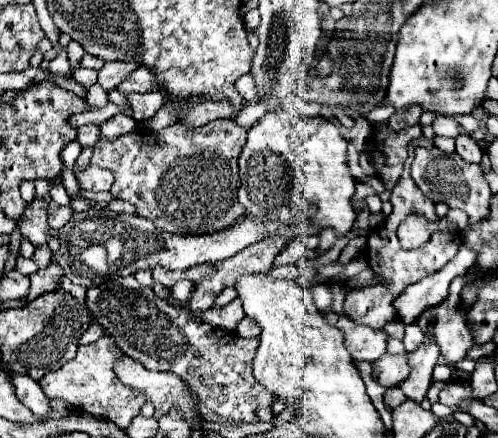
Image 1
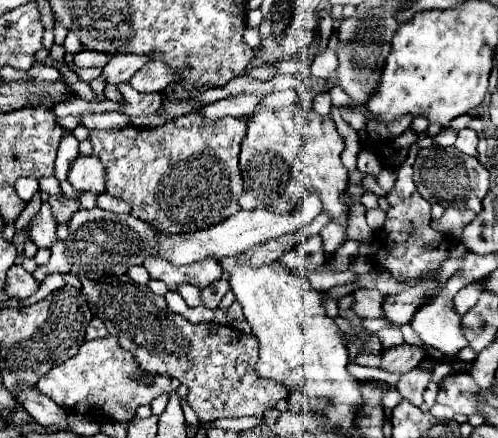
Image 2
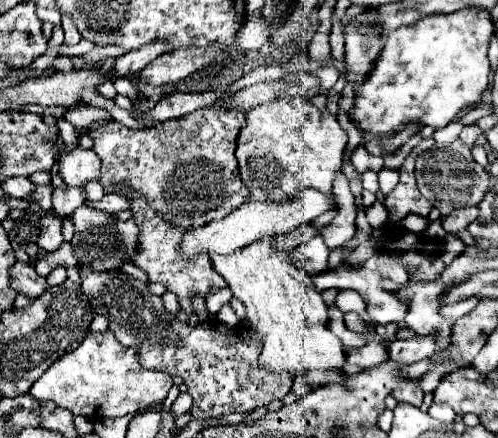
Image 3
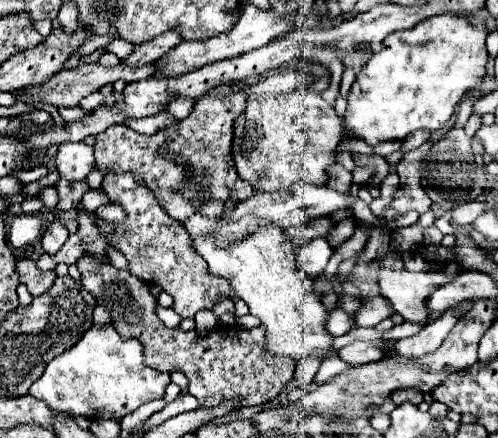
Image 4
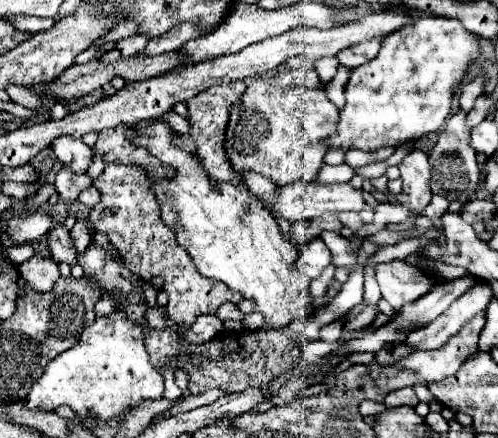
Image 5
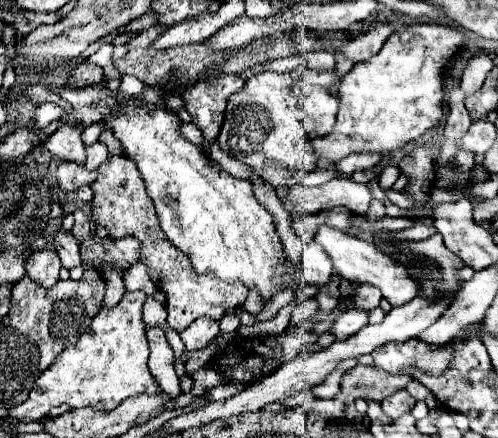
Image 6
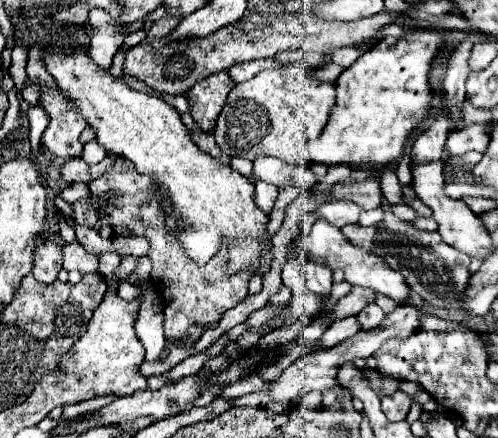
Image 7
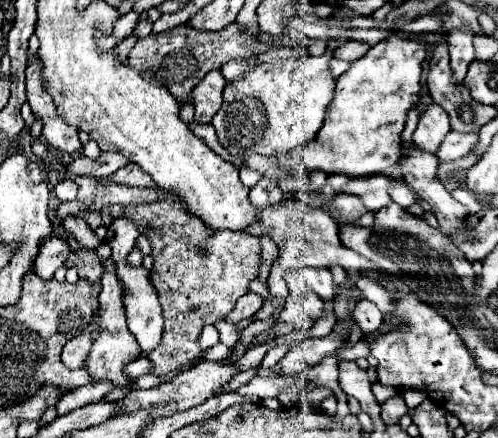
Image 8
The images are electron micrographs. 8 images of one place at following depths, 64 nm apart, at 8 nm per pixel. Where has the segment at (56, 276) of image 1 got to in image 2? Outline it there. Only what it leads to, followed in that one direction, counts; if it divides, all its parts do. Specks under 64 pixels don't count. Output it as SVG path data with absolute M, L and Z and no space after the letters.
M56 240L50 248L50 259L46 265L38 266L36 272L32 276L36 276L36 282L42 282L48 274L54 274L54 272L60 272L60 274L66 274L70 270L68 266L68 260L64 258L64 242L62 240Z

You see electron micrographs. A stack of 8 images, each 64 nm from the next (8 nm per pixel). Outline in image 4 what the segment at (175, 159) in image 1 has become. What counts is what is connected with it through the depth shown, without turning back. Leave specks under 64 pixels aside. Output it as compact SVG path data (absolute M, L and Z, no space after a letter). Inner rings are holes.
M242 90L224 98L204 94L202 98L198 98L194 110L184 120L180 120L176 126L162 128L156 134L138 134L124 124L114 124L112 128L96 134L96 164L102 176L132 172L148 190L154 192L156 200L176 222L184 222L190 214L196 212L210 218L222 216L222 210L226 210L226 200L244 202L254 194L252 186L238 178L232 160L232 128L234 120L244 112L244 108L246 98ZM162 144L166 144L166 150L176 156L174 160L158 152L158 146ZM174 190L182 190L184 198L176 196ZM196 196L208 202L204 202L204 206L192 206L190 200L186 200Z

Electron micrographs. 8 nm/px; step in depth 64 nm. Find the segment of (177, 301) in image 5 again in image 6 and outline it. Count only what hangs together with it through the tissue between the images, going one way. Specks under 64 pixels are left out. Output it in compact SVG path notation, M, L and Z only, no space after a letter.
M124 156L108 158L98 168L98 178L94 180L94 184L90 188L94 190L94 200L92 200L94 222L98 226L104 226L112 240L132 236L140 242L138 260L142 264L146 264L148 276L156 284L156 288L166 292L168 324L176 332L188 328L190 322L194 322L200 316L220 320L224 316L224 308L236 308L246 300L248 290L242 284L228 284L228 282L218 280L212 274L200 276L192 268L192 262L188 260L188 256L184 256L184 252L180 252L168 240L168 236L160 228L152 198L146 192L146 184L144 184L134 160L124 158Z

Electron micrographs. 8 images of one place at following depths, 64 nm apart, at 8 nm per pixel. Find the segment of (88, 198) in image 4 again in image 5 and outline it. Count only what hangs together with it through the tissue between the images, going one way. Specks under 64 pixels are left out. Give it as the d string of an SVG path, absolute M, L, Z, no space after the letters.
M88 188L88 190L84 190L82 194L80 194L80 198L78 198L82 204L86 204L88 208L94 208L98 202L100 202L100 192L96 190L96 188Z

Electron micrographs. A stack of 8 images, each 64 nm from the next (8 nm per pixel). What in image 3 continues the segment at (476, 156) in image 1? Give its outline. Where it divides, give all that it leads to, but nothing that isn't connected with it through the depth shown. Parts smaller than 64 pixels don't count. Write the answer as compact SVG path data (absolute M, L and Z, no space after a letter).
M472 124L472 126L464 126L464 130L460 132L460 140L462 140L468 148L474 146L474 142L476 142L478 136L480 136L480 128L478 128L476 124Z

